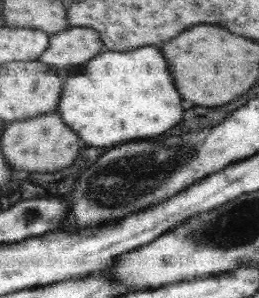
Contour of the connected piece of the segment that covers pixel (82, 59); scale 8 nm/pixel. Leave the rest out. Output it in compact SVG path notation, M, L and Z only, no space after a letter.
M69 27L51 35L48 47L39 59L47 65L58 67L61 77L77 73L83 64L102 52L100 33L89 27Z

